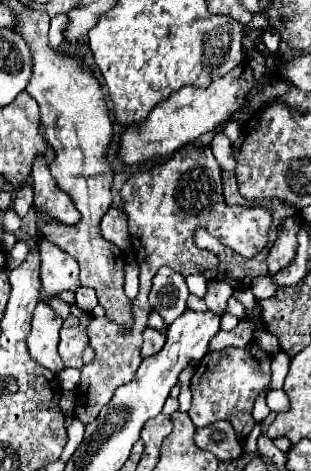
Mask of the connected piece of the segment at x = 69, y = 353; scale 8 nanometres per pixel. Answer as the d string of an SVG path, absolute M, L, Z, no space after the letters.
M50 300L50 306L58 316L62 316L64 324L60 330L60 344L58 344L58 354L64 360L68 368L82 368L82 352L88 344L88 334L86 326L90 322L90 314L80 310L78 306L70 306L66 302Z

